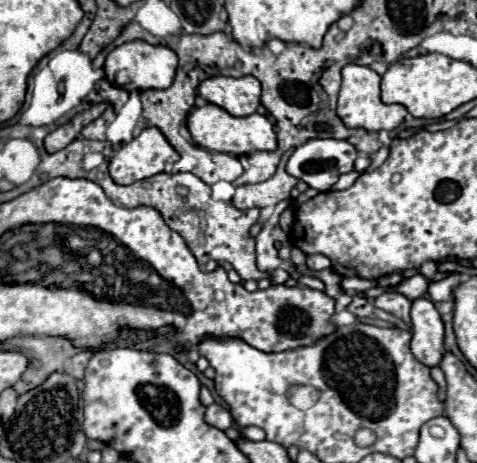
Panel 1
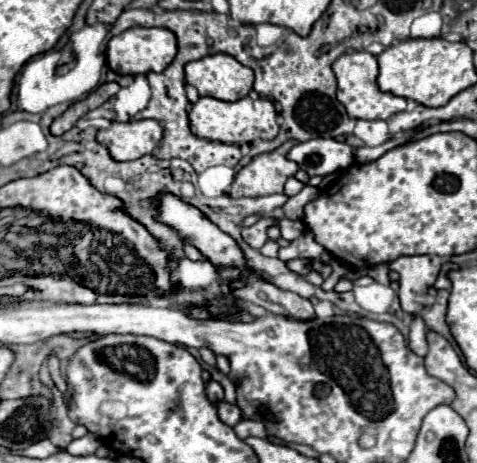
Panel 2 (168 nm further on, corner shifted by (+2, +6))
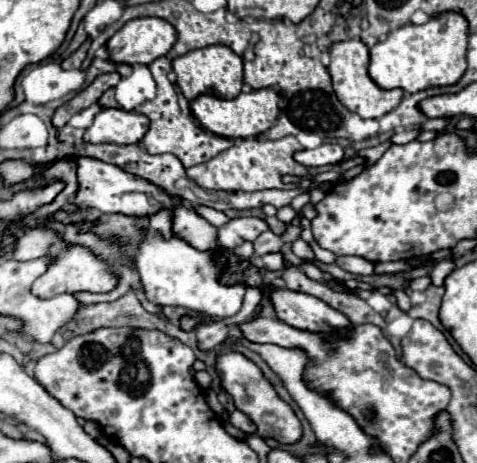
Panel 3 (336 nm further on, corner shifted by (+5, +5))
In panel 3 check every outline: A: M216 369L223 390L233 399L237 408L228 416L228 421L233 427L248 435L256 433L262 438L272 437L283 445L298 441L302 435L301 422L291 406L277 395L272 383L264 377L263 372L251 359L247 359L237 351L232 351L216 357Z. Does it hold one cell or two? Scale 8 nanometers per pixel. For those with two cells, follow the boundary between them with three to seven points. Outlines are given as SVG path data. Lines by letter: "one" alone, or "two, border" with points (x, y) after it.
A: two, border (237, 410), (240, 410), (255, 425), (256, 432)

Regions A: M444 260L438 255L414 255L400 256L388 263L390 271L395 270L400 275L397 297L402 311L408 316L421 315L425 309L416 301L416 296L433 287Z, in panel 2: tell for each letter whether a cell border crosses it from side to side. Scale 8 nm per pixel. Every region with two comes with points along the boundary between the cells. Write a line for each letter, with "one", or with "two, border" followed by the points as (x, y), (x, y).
A: one

